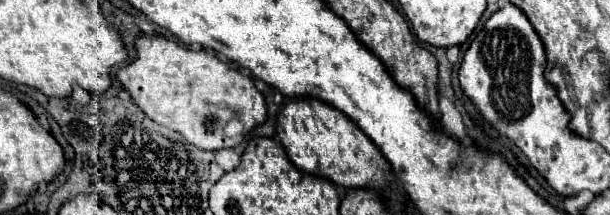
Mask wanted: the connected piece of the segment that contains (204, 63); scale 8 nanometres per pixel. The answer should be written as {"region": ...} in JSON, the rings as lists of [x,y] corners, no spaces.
{"region":[[[162,35],[138,37],[136,49],[138,59],[118,71],[124,89],[152,121],[184,135],[198,149],[218,151],[240,145],[242,137],[232,139],[224,135],[224,127],[232,119],[242,121],[244,133],[266,121],[266,101],[254,81],[222,63],[216,55],[188,49]]]}

